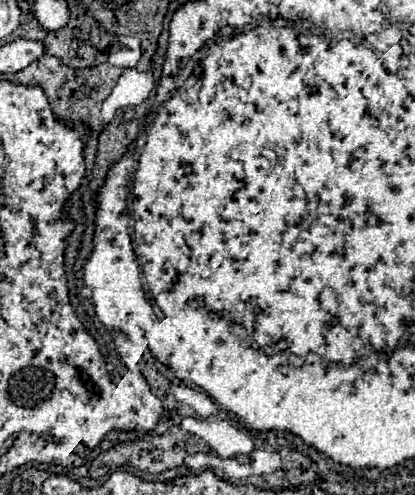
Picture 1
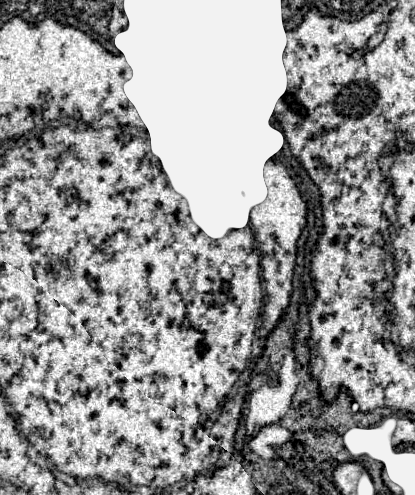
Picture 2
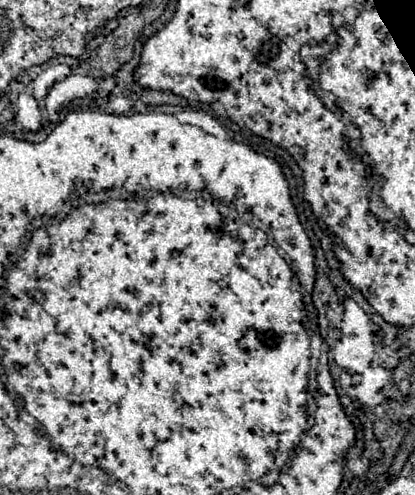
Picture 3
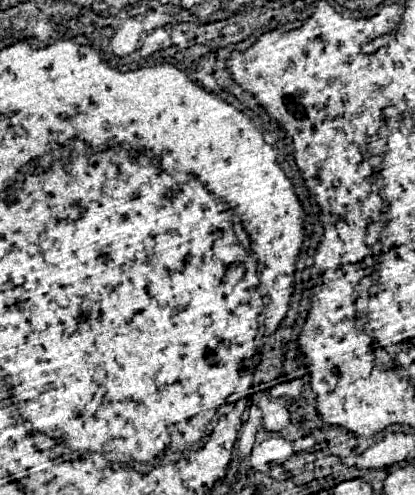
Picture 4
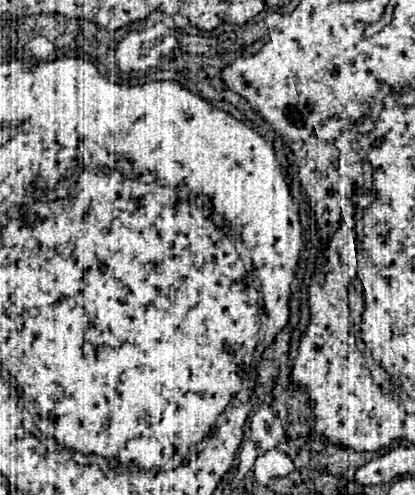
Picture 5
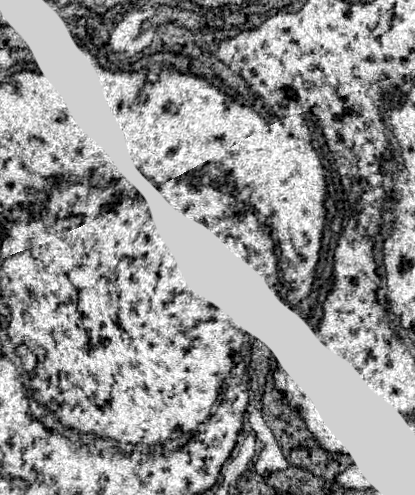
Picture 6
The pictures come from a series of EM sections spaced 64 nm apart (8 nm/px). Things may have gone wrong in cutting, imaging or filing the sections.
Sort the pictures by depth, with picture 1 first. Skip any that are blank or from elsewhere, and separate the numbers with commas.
1, 2, 3, 4, 5, 6

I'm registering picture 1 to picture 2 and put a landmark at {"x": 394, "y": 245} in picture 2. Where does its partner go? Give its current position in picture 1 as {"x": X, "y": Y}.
{"x": 1, "y": 241}

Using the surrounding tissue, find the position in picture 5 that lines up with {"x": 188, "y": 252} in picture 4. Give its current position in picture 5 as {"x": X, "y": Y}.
{"x": 192, "y": 263}

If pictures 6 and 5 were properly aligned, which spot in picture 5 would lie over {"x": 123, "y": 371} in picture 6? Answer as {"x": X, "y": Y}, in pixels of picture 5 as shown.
{"x": 130, "y": 373}

